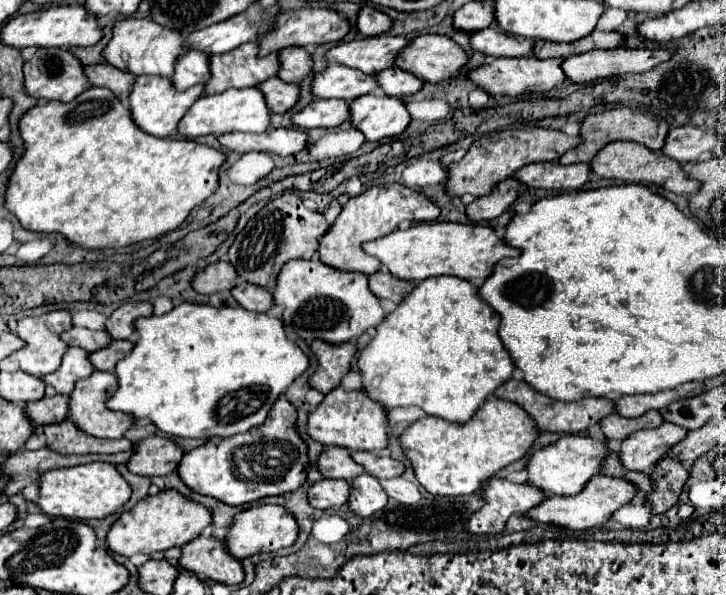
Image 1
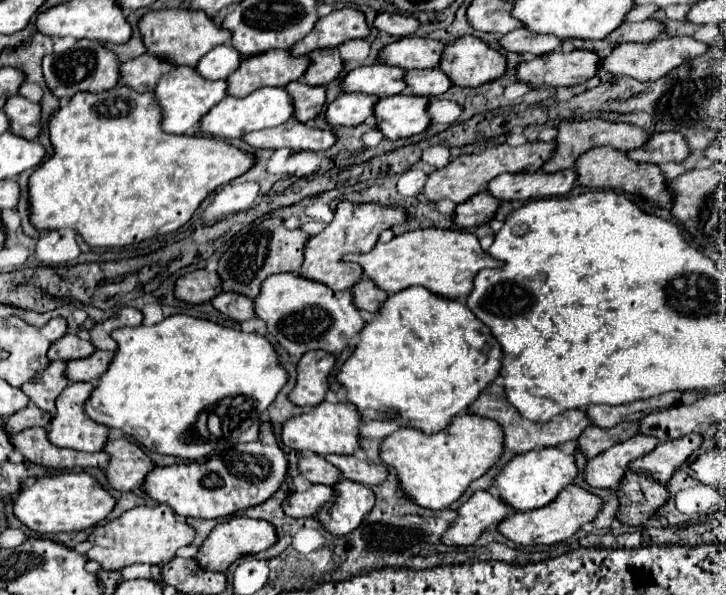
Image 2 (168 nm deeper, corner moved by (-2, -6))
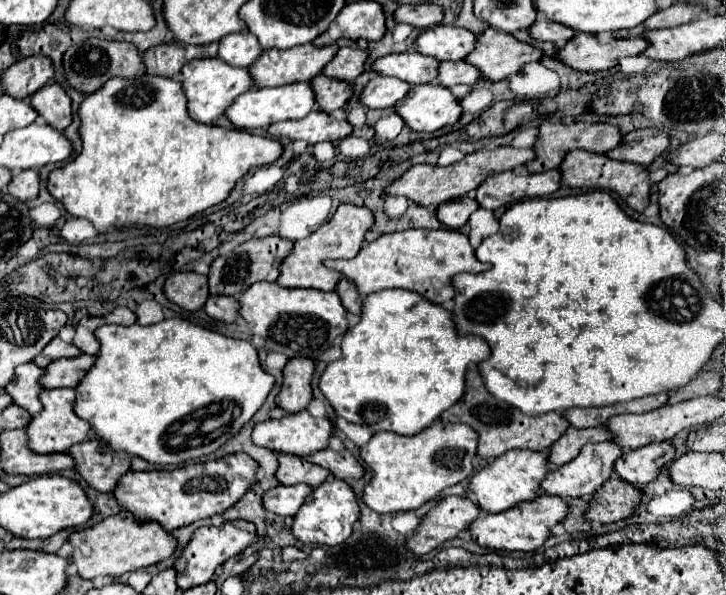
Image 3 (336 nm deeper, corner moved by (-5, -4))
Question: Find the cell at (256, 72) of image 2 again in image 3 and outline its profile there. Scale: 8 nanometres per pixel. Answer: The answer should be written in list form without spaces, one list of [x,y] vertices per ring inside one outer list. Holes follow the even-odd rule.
[[[313,44],[295,46],[291,50],[265,50],[249,66],[253,88],[307,82],[333,60],[335,52],[337,46],[315,48]]]

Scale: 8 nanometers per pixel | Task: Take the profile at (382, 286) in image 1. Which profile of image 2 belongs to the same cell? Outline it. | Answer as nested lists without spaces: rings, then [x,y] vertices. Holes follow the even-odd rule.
[[[362,278],[356,286],[352,286],[352,298],[358,310],[368,310],[368,312],[378,312],[380,304],[386,300],[386,292],[376,288],[376,284],[368,278]]]

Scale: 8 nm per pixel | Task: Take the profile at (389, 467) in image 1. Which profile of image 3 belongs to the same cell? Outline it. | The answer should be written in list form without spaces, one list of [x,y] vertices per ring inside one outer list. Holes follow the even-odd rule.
[[[327,448],[327,450],[319,450],[307,456],[307,460],[331,470],[331,474],[339,480],[359,480],[365,476],[365,468],[361,466],[359,460],[355,460],[355,456],[349,450],[335,452]]]

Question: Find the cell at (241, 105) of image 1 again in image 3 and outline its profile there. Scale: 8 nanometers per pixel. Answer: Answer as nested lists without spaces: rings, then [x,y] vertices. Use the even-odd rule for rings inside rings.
[[[293,82],[279,88],[253,88],[241,94],[239,98],[235,98],[235,102],[225,110],[225,116],[235,128],[253,130],[253,128],[267,128],[281,120],[303,118],[313,110],[313,104],[315,100],[313,100],[309,82]]]

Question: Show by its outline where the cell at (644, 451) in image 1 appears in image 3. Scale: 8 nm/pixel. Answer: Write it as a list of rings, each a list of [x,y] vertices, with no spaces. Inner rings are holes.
[[[599,442],[599,444],[589,444],[583,446],[581,454],[571,460],[569,464],[553,470],[547,480],[543,480],[543,492],[547,494],[555,494],[555,496],[569,496],[569,498],[589,498],[591,494],[595,494],[595,490],[599,490],[599,486],[603,486],[603,482],[607,482],[613,476],[613,466],[617,462],[617,458],[623,456],[623,448],[615,442]]]

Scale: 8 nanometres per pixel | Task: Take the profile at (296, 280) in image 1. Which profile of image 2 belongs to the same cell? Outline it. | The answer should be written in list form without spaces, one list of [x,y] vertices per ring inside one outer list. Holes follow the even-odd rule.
[[[272,274],[260,286],[260,296],[254,300],[254,312],[266,322],[266,330],[292,356],[302,356],[310,350],[340,354],[346,342],[364,328],[358,308],[352,302],[350,290],[334,292],[324,284],[306,280],[296,274]]]

